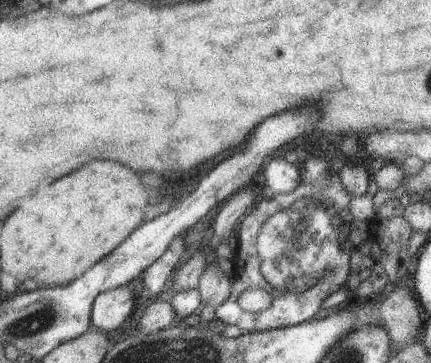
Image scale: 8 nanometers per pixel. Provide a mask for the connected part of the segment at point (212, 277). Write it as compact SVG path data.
M210 263L204 267L199 276L198 292L200 293L201 304L216 308L224 302L231 291L230 276L222 272L217 263Z

